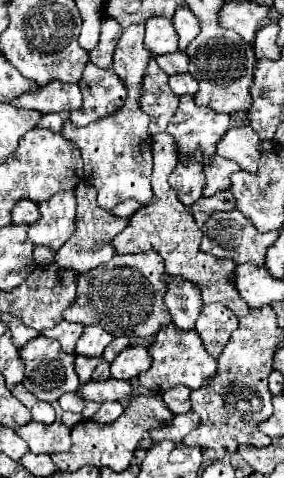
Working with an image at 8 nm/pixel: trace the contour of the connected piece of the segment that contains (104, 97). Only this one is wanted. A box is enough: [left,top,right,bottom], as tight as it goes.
[70,63,128,127]

